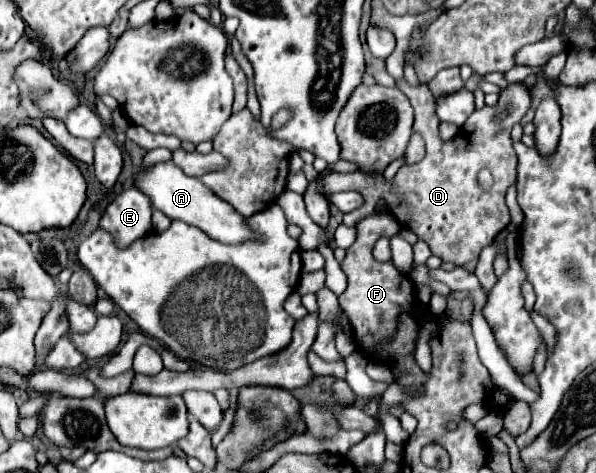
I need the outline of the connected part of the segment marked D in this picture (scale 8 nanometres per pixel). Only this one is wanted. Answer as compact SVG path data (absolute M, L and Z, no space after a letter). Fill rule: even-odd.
M398 82L398 88L410 98L414 108L414 132L420 132L426 142L426 156L418 164L402 166L398 174L386 180L382 174L330 174L318 184L322 194L336 190L356 190L364 196L364 206L346 214L344 224L356 226L358 220L376 212L380 200L386 202L386 210L396 218L402 228L412 230L420 240L424 240L432 254L442 262L452 262L464 266L478 260L480 250L494 242L494 238L510 224L510 210L504 202L506 190L516 182L516 152L512 148L510 130L522 120L530 108L530 92L524 84L510 84L500 92L496 106L484 106L472 112L466 126L448 142L438 134L438 116L434 106L434 96L426 84L412 88L408 82ZM428 104L428 106L424 106ZM466 132L466 138L464 138Z

